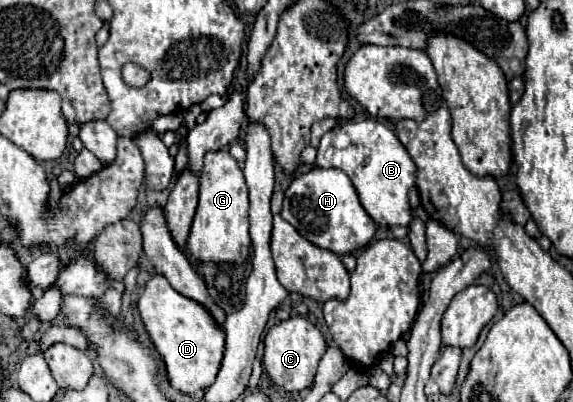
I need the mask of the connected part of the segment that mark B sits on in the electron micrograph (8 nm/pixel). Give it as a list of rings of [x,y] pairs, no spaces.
[[[349,120],[329,130],[319,144],[315,164],[343,170],[351,178],[365,212],[381,226],[407,226],[415,214],[425,222],[429,220],[423,208],[413,212],[407,202],[407,192],[415,184],[415,164],[411,156],[397,136],[377,120]]]

